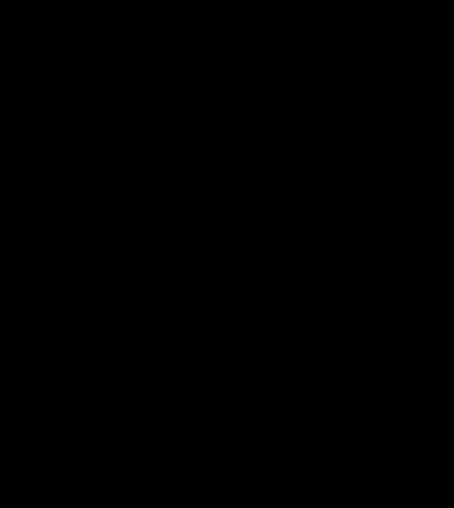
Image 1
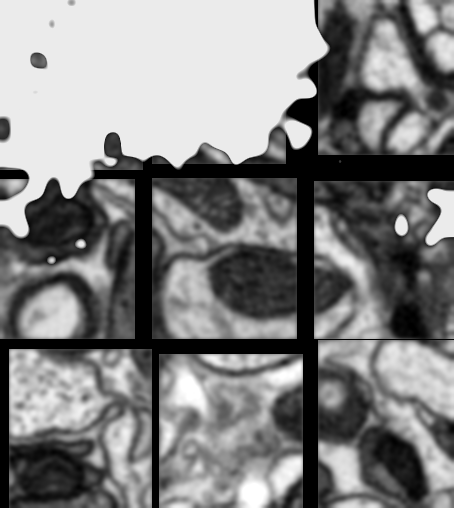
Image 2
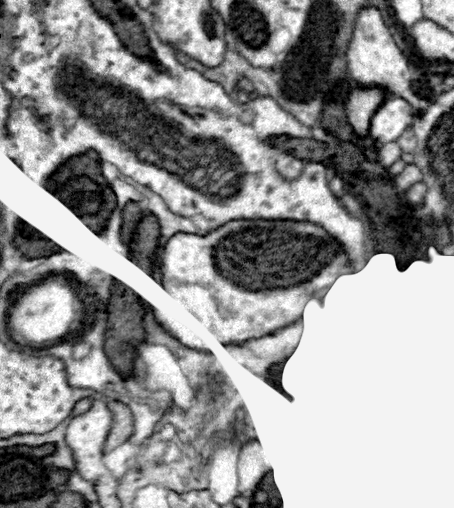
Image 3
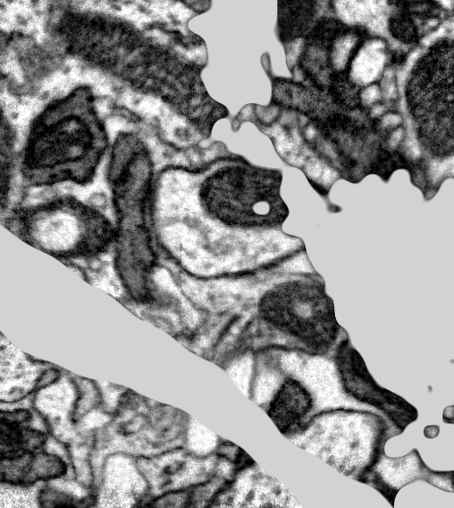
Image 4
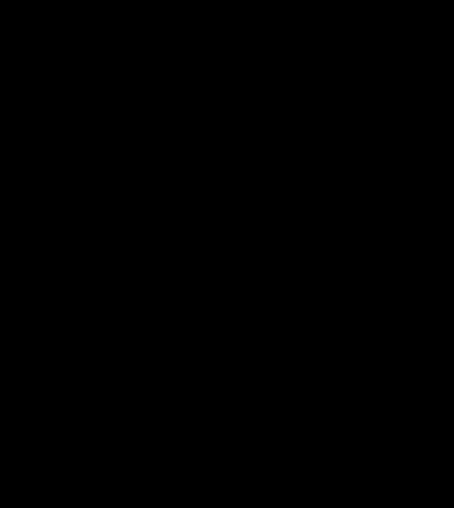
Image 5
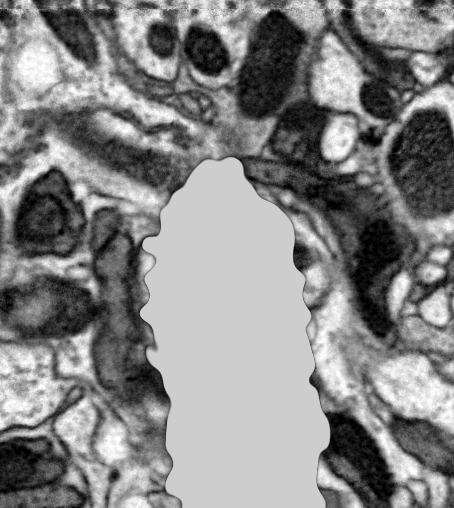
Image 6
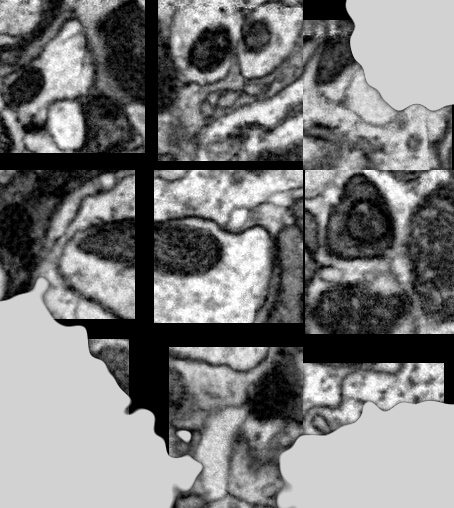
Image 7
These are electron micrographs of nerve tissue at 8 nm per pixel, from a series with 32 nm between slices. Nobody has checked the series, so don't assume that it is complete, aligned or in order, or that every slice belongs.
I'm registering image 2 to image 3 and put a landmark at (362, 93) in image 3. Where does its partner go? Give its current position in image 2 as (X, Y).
(375, 106)

